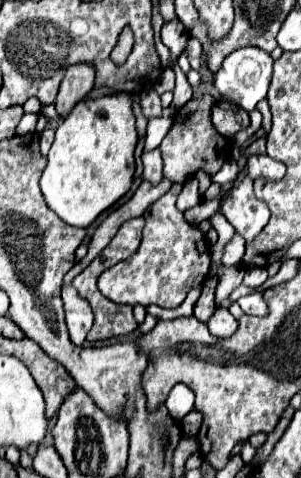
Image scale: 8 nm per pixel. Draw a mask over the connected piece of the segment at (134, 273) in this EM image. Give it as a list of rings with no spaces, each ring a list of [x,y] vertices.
[[[172,184],[172,188],[158,198],[148,210],[144,212],[144,234],[140,248],[128,260],[118,262],[116,266],[108,268],[98,278],[98,288],[106,298],[118,304],[158,304],[164,308],[176,308],[184,302],[186,294],[204,284],[210,274],[210,250],[206,244],[204,234],[188,224],[182,212],[176,210],[176,198],[182,190],[182,184]]]

